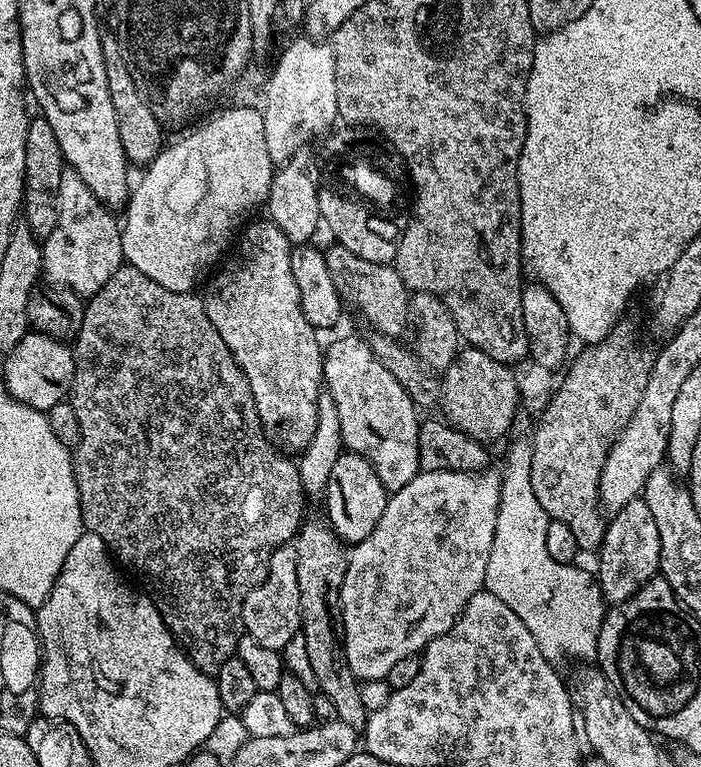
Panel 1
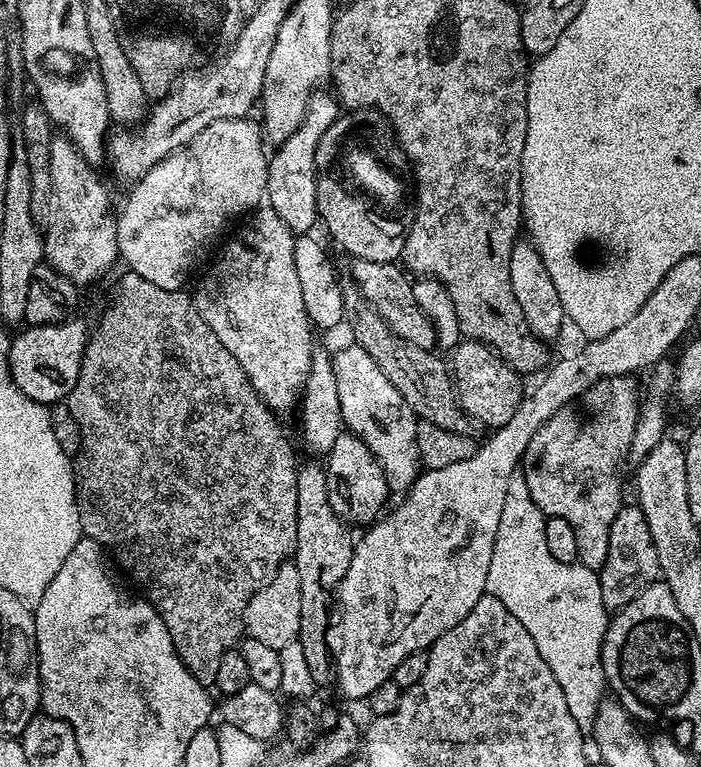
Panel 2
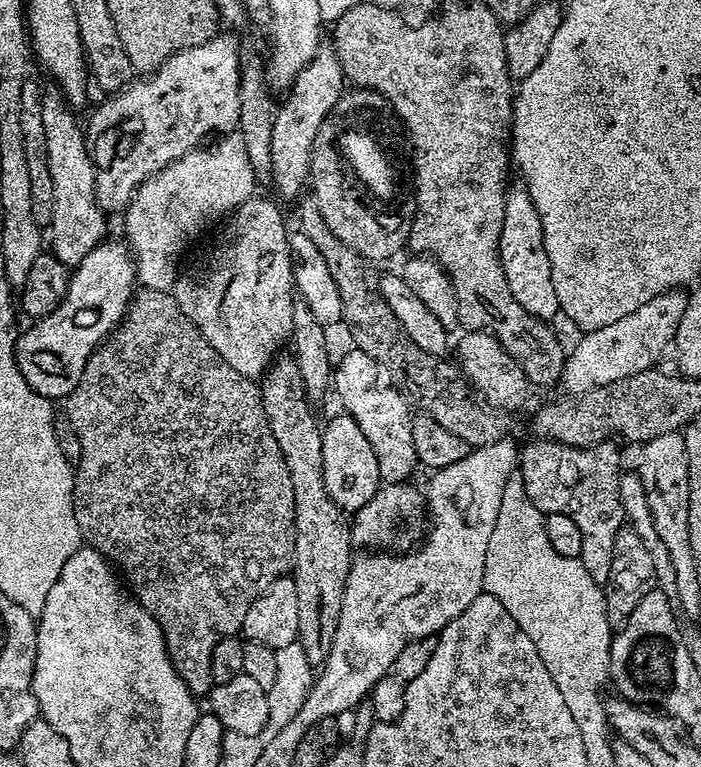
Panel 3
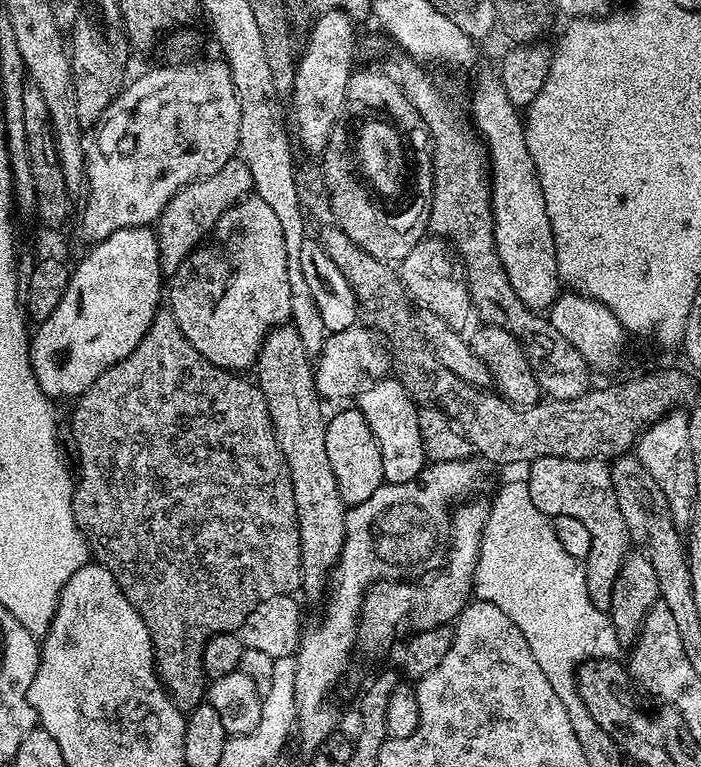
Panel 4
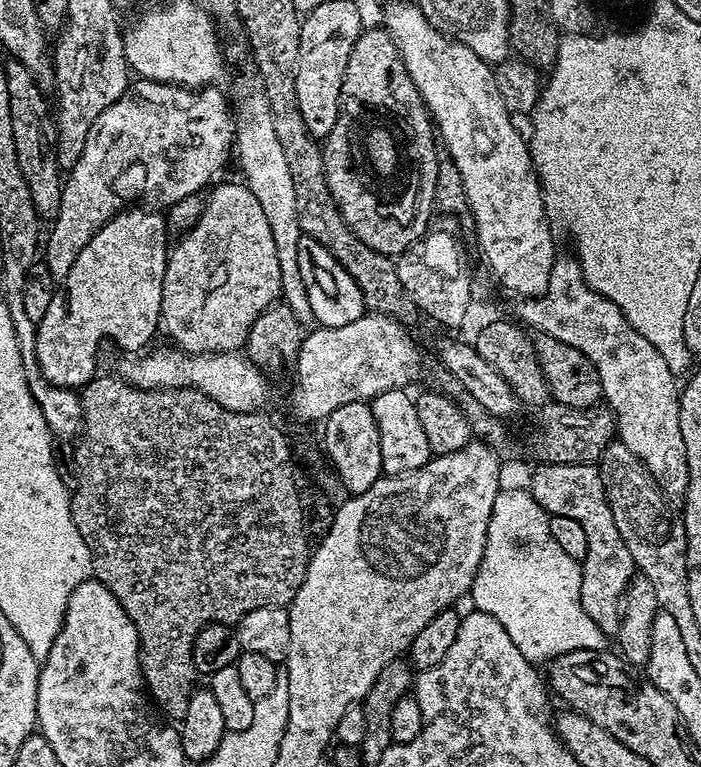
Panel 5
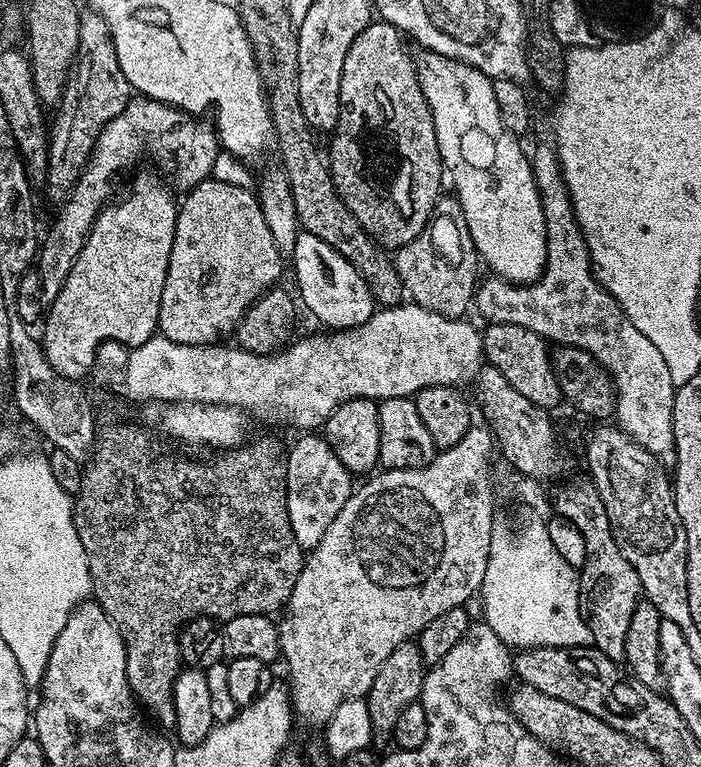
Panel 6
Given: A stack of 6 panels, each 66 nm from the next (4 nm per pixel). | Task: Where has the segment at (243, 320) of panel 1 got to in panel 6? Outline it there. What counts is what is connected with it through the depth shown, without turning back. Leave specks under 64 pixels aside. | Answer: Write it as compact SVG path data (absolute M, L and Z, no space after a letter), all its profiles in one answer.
M215 178L203 180L198 186L187 189L185 200L181 199L176 213L176 229L174 230L174 246L170 250L170 262L166 282L162 286L162 302L160 303L159 335L170 338L174 342L183 344L214 344L231 337L240 325L240 319L246 314L246 310L260 297L263 292L268 292L281 283L280 275L286 270L285 257L278 250L274 242L274 234L270 234L270 226L266 226L266 218L262 214L262 206L257 193L252 188L242 186L230 186L230 182L222 182Z

